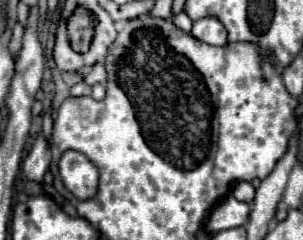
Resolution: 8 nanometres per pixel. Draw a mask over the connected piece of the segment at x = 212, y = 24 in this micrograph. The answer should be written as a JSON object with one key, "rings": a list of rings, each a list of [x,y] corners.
{"rings":[[[201,18],[201,20],[193,22],[191,34],[197,40],[213,44],[213,46],[225,46],[227,44],[227,30],[223,28],[223,24],[217,18]]]}

